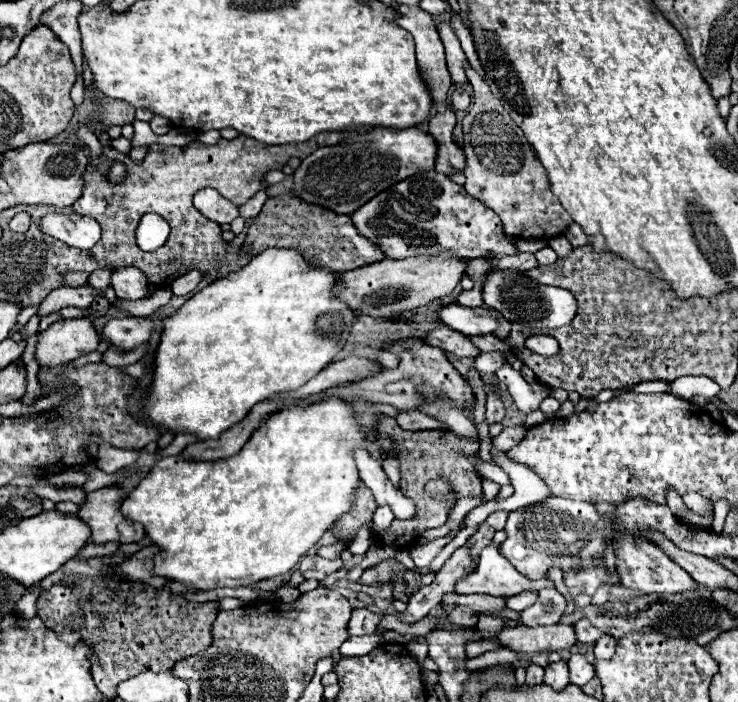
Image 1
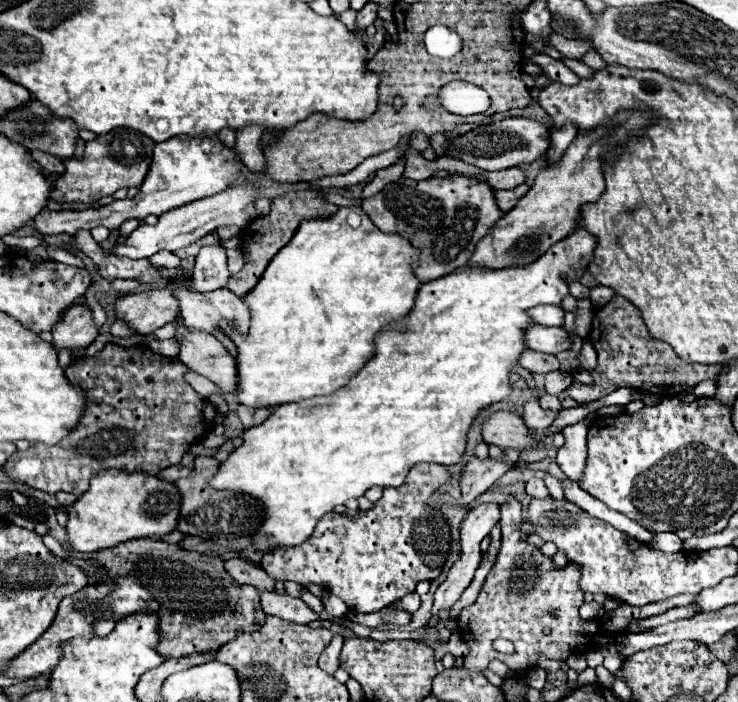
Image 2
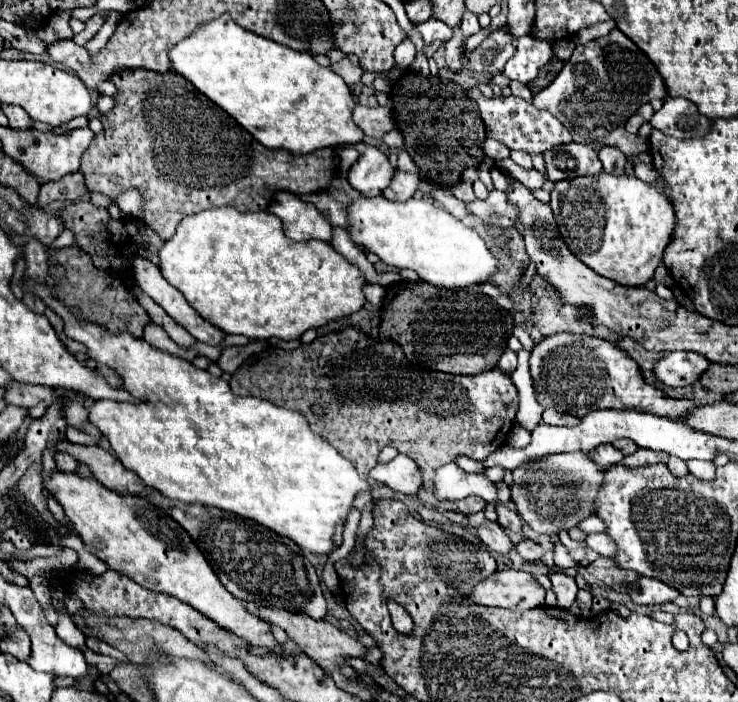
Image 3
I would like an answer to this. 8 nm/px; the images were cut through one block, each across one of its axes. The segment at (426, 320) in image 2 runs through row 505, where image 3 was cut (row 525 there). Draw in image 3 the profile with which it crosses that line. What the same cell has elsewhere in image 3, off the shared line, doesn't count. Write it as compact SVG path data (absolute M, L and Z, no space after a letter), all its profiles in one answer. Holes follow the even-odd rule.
M28 282L26 288L34 290L52 310L56 310L56 312L62 316L62 320L64 320L64 332L66 332L70 338L82 342L82 344L88 348L88 356L90 356L90 358L94 358L94 360L98 360L98 362L102 362L102 364L114 368L114 370L122 376L122 380L124 380L122 386L128 388L128 392L130 392L132 396L136 396L138 400L142 400L140 404L112 402L112 400L96 400L94 404L88 404L88 412L90 412L90 424L96 426L96 428L110 440L110 446L112 446L114 452L120 456L120 462L122 462L126 468L134 470L134 472L144 480L146 486L156 488L156 490L162 492L166 498L180 500L180 502L184 502L184 504L196 504L196 502L198 502L198 504L204 504L204 506L216 506L216 508L220 508L220 510L224 510L224 512L232 512L232 514L238 514L238 516L242 516L242 518L250 518L250 520L254 520L254 522L258 522L258 524L262 524L262 526L274 530L274 532L280 534L280 536L288 536L288 538L290 538L292 542L296 542L302 550L308 550L308 552L312 552L312 554L316 554L316 556L330 554L330 552L334 550L334 546L336 546L336 544L334 544L336 528L338 528L340 524L344 524L346 516L348 516L350 510L352 510L354 498L356 498L360 492L370 492L370 484L356 472L356 468L354 468L354 464L352 464L350 460L346 460L344 456L340 456L324 438L320 438L320 434L314 434L314 432L310 430L308 420L304 420L304 416L300 416L300 412L292 412L292 410L288 410L288 408L280 408L278 404L272 404L272 402L268 402L268 400L260 400L260 398L254 398L254 396L248 396L248 398L234 396L232 390L228 388L228 382L226 382L224 378L212 376L208 370L200 370L200 368L196 368L194 364L190 364L190 362L186 362L186 360L182 360L182 358L176 358L176 356L172 356L172 354L168 354L168 352L154 350L154 348L150 348L144 340L138 340L138 338L134 338L134 336L130 336L130 334L116 334L116 336L114 336L114 334L108 334L102 326L96 326L96 324L78 320L68 308L62 306L62 302L58 302L58 300L52 298L48 286L36 286L36 284Z

